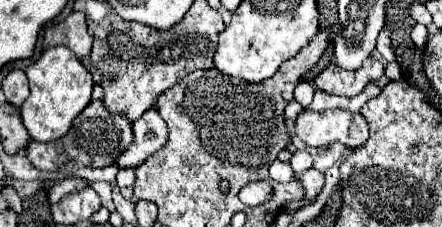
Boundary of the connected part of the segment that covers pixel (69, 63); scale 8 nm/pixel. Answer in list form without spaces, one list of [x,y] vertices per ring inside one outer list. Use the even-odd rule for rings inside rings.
[[[53,46],[47,48],[37,62],[29,64],[25,68],[25,74],[29,78],[31,94],[21,106],[21,120],[29,130],[31,138],[37,142],[53,142],[65,136],[67,130],[71,128],[73,118],[91,100],[91,90],[93,90],[91,72],[81,66],[79,58],[69,48]]]

